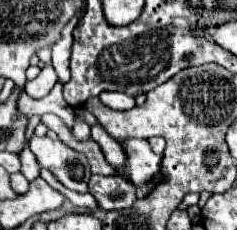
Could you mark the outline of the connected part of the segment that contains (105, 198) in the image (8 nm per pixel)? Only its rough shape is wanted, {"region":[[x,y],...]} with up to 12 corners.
{"region":[[91,176],[89,192],[105,212],[131,208],[135,184]]}

